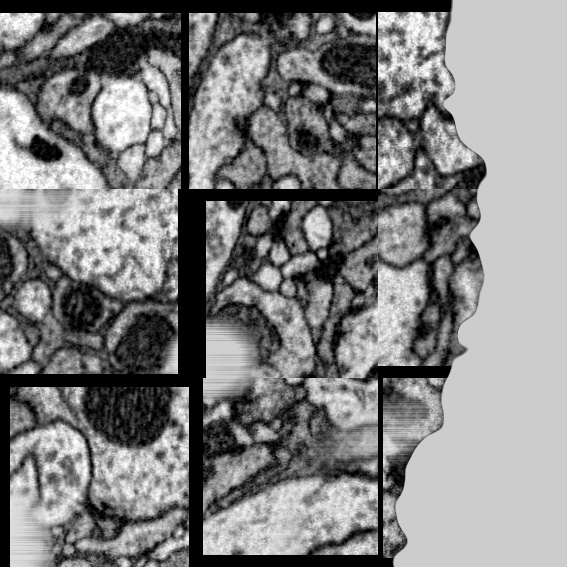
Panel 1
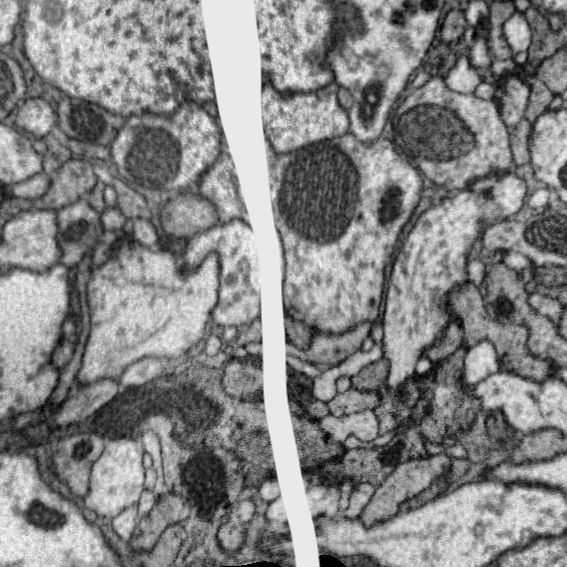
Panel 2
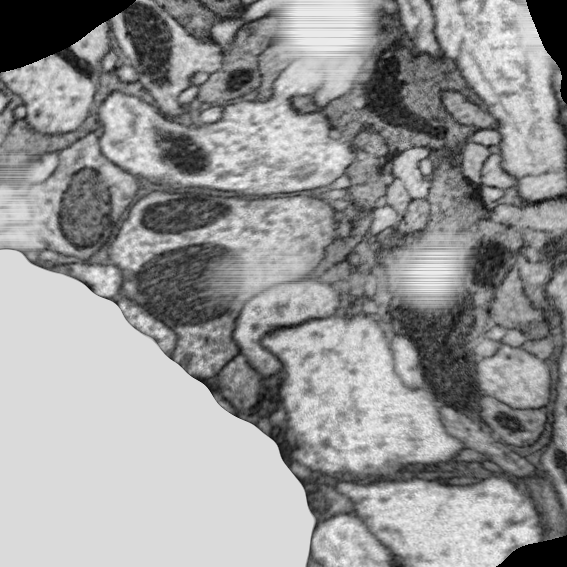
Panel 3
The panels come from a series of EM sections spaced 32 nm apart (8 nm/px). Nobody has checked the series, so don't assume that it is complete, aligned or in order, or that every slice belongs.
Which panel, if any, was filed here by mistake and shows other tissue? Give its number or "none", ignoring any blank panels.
none

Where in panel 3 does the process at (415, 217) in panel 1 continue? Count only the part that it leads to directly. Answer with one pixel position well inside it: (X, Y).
(342, 542)

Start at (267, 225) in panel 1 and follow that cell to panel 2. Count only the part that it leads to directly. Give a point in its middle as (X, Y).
(452, 31)

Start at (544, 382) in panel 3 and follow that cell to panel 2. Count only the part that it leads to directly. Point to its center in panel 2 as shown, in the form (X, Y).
(117, 480)

